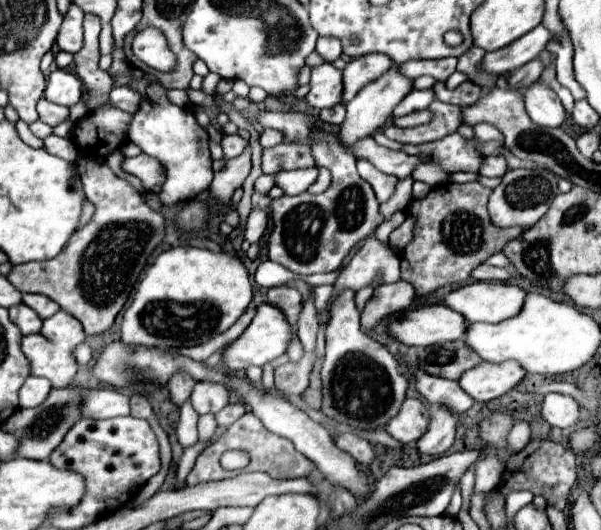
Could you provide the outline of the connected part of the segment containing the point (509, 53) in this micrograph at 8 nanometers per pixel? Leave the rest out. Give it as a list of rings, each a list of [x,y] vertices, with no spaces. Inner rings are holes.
[[[540,25],[536,27],[536,31],[530,31],[528,35],[524,35],[524,39],[516,39],[516,43],[510,43],[508,47],[486,53],[482,67],[488,73],[496,73],[496,75],[510,73],[516,67],[522,67],[526,61],[538,57],[538,53],[546,49],[546,43],[552,37],[554,33],[550,33],[544,25]]]

